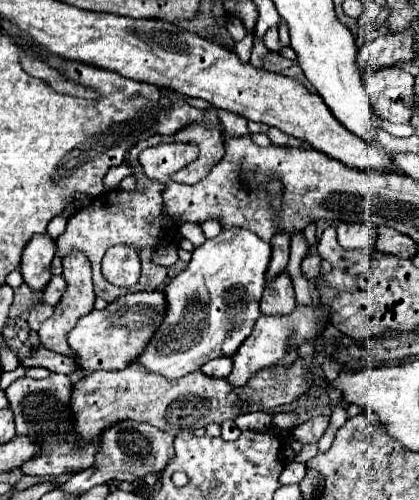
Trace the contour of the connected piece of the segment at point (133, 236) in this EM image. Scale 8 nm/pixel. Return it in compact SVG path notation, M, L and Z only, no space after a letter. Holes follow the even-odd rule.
M133 146L129 150L129 162L133 166L133 176L137 178L137 188L131 192L125 190L111 190L105 192L97 198L93 198L93 202L89 204L89 208L81 210L75 214L75 218L69 218L67 222L67 230L65 234L57 240L57 252L59 256L69 254L71 250L81 250L87 254L91 266L93 266L93 284L95 284L95 294L99 298L103 298L105 302L113 302L117 296L127 294L127 292L153 292L157 286L161 286L167 278L167 268L165 266L157 266L151 262L151 256L165 244L171 244L179 226L173 224L173 220L169 220L167 216L161 214L161 182L149 180L139 164L139 154L137 146ZM115 244L131 244L137 246L141 250L141 278L135 286L129 288L117 288L113 284L109 284L103 274L101 274L101 258L105 256L105 252L115 246Z

